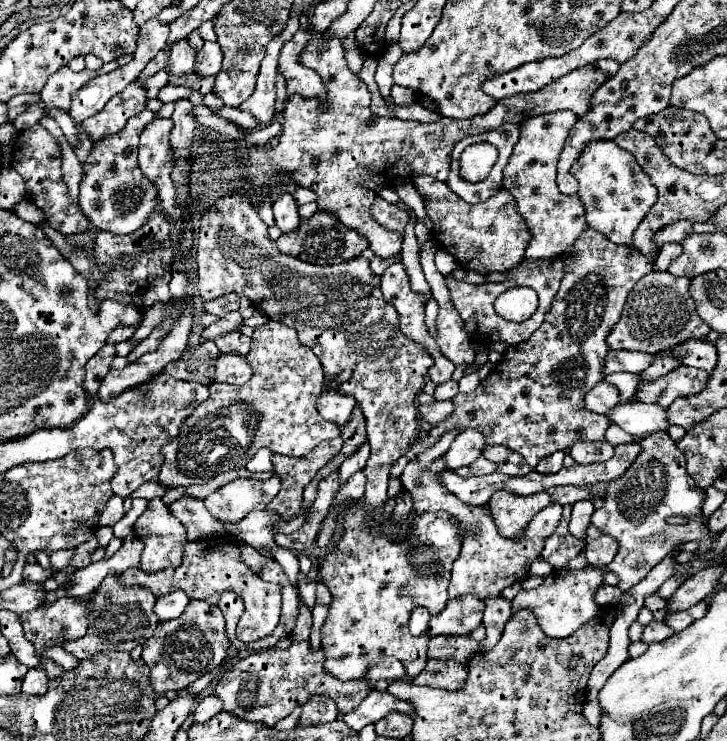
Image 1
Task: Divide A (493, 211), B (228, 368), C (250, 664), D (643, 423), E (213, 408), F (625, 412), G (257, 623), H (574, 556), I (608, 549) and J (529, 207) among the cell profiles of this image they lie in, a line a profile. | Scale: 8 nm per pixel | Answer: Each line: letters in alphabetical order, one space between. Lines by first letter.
A
B
C
D F
E
G
H
I
J

